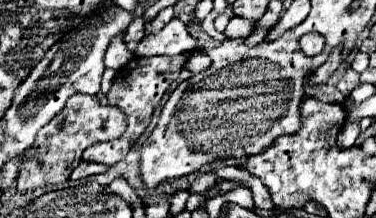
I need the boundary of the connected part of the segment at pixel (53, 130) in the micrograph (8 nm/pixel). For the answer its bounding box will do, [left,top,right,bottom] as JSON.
[16,94,126,192]

